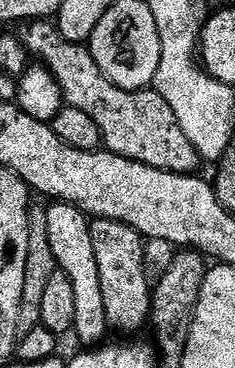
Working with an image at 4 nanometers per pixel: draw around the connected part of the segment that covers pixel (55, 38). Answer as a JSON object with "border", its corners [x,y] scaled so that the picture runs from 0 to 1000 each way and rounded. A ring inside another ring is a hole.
{"border":[[[140,57],[111,73],[123,76],[111,79],[106,95],[98,92],[98,114],[123,149],[140,155],[162,149],[153,158],[230,204],[251,242],[264,245],[272,277],[319,296],[353,296],[353,307],[370,307],[370,318],[387,318],[404,329],[404,340],[421,340],[443,408],[489,416],[506,427],[540,427],[557,438],[591,438],[609,448],[643,448],[660,459],[694,459],[766,476],[834,467],[838,451],[860,451],[855,421],[830,405],[830,394],[813,394],[813,383],[796,383],[796,361],[779,361],[762,329],[745,329],[745,307],[728,307],[728,285],[711,285],[711,274],[694,274],[677,250],[660,242],[545,247],[489,231],[451,209],[438,188],[421,188],[374,125],[362,117],[285,111],[285,103],[255,90],[238,60]]]}

